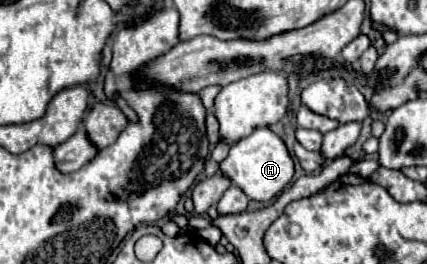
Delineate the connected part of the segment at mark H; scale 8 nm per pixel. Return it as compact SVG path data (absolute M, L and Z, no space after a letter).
M257 128L253 134L233 144L229 156L219 164L219 168L235 186L239 186L251 200L257 202L269 202L271 198L279 196L295 172L295 164L285 142L269 128Z

